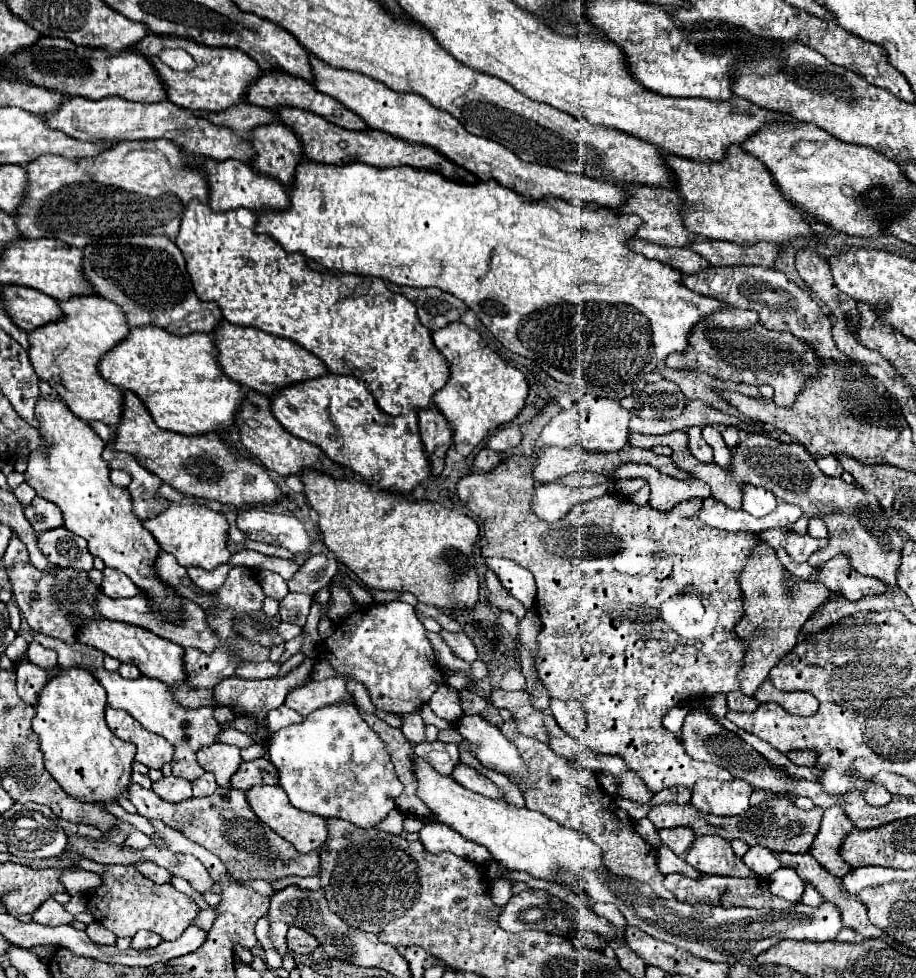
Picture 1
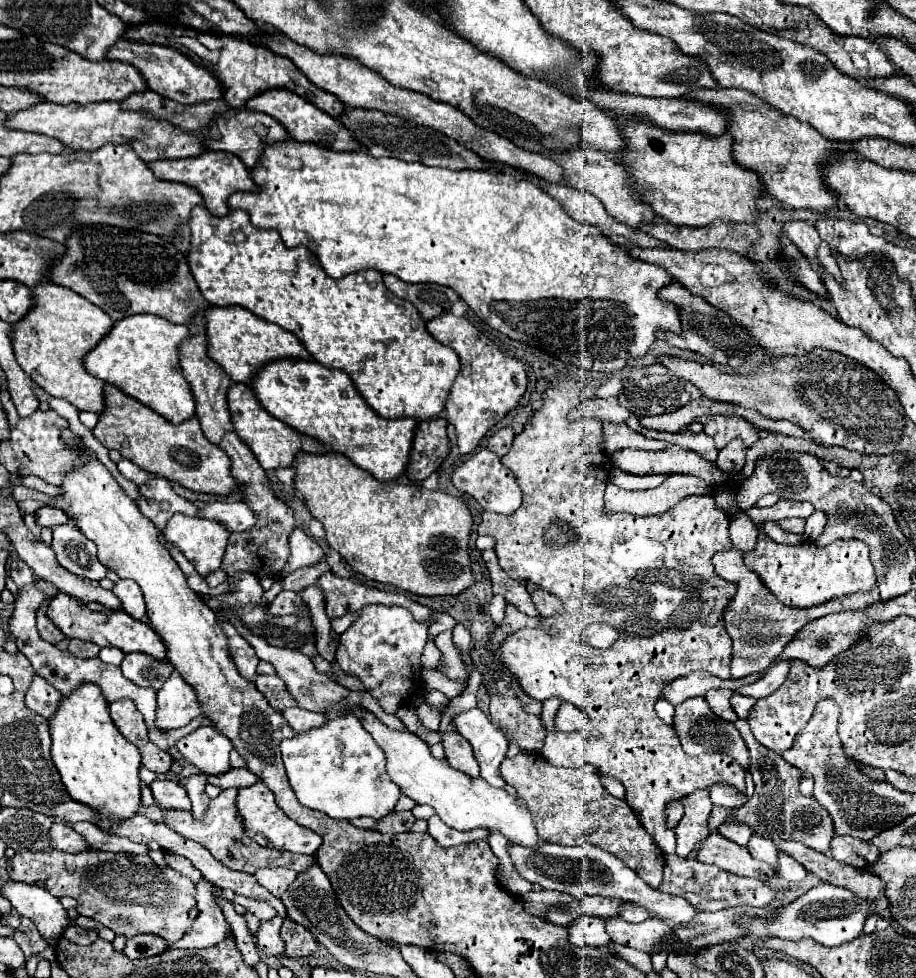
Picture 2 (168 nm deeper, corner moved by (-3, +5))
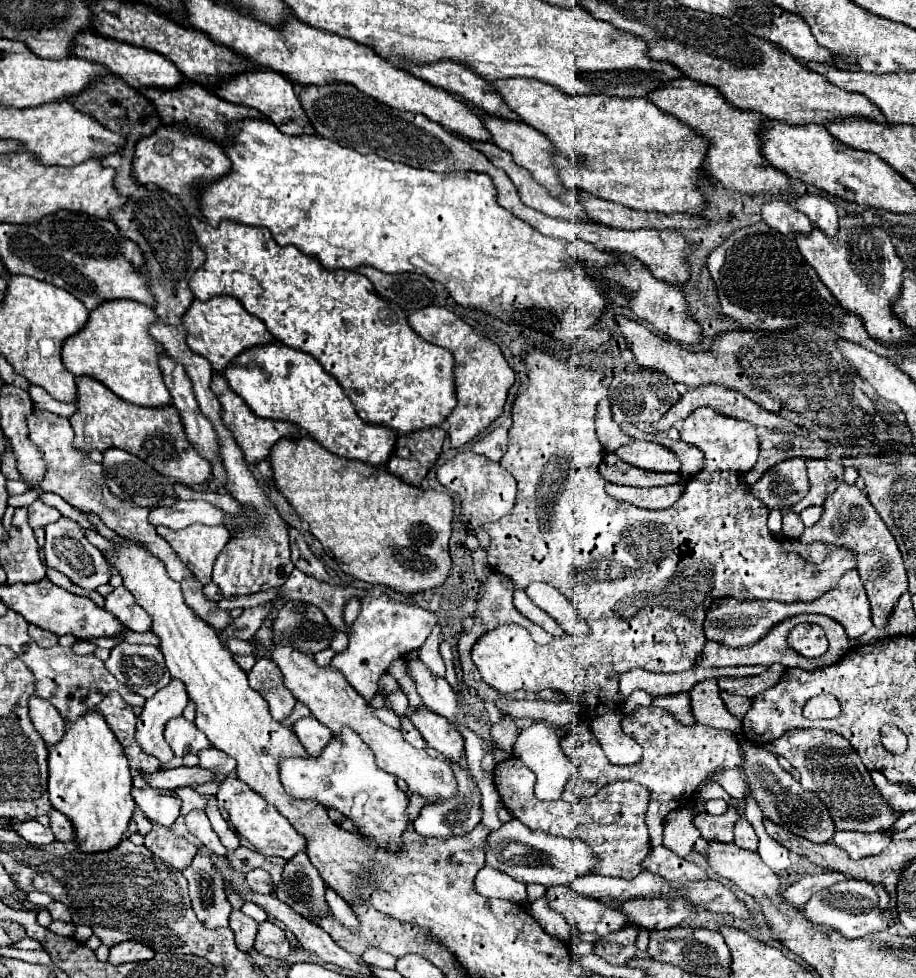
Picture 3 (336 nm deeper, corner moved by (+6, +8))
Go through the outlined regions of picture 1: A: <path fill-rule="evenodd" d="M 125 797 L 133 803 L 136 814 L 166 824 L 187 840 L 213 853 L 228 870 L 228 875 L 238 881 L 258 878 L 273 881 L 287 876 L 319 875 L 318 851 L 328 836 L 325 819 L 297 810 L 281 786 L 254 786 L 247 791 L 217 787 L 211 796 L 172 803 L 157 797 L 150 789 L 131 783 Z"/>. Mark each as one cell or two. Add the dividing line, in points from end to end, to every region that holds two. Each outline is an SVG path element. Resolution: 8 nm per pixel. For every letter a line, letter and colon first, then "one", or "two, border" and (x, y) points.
A: two, border (245, 791), (244, 796), (250, 809), (270, 829), (301, 853), (317, 851)

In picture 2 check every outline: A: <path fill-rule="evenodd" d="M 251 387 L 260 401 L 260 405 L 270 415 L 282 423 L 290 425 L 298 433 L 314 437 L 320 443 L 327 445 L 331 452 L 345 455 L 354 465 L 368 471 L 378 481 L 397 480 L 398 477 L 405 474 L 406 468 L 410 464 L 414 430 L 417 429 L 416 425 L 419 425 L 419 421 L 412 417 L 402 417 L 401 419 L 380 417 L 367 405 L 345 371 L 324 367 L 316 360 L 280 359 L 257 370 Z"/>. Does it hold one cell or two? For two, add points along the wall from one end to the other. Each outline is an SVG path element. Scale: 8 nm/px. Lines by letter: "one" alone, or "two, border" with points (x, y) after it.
A: one

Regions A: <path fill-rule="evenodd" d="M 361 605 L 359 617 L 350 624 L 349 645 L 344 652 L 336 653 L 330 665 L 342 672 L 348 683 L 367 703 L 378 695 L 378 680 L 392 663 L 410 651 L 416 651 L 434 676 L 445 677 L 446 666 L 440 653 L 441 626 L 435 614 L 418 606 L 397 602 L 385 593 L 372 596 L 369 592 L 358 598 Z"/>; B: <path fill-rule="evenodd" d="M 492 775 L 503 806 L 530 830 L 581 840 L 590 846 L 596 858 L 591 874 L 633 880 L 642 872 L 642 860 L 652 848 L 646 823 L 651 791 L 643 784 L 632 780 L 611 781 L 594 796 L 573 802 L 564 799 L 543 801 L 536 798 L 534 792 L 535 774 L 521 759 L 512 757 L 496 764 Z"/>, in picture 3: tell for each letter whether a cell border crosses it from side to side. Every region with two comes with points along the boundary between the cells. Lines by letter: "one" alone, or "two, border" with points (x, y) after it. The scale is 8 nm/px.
A: two, border (437, 624), (423, 640), (418, 652)
B: one

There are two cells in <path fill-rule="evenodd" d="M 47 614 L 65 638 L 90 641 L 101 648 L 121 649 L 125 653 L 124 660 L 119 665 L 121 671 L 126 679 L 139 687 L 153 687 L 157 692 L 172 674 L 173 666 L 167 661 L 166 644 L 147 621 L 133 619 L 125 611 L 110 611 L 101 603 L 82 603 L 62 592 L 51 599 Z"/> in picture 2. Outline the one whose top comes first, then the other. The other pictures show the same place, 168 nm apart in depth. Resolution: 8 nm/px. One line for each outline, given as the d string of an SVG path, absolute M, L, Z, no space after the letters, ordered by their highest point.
M59 592L47 607L48 618L64 633L65 638L81 639L96 643L101 648L115 647L127 653L145 653L156 661L167 661L167 649L162 636L158 635L149 622L133 619L125 611L110 611L101 603L82 603L71 595Z
M127 653L119 665L121 671L139 687L153 687L156 692L170 677L173 666L168 661L156 661L145 653Z

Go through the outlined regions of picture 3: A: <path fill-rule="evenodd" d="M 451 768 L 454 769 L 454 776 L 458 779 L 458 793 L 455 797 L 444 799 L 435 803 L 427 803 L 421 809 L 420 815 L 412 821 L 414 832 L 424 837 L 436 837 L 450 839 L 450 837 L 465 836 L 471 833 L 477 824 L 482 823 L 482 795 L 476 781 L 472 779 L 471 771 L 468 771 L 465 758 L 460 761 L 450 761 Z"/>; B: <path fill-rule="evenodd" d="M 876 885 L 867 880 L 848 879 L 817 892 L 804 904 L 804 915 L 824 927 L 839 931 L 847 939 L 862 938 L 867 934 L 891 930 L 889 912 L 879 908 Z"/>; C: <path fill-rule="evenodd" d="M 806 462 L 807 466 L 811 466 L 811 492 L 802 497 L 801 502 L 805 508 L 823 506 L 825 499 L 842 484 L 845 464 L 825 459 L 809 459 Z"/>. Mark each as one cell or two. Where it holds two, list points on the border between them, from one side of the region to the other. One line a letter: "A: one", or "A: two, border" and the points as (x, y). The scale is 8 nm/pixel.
A: one
B: one
C: one

